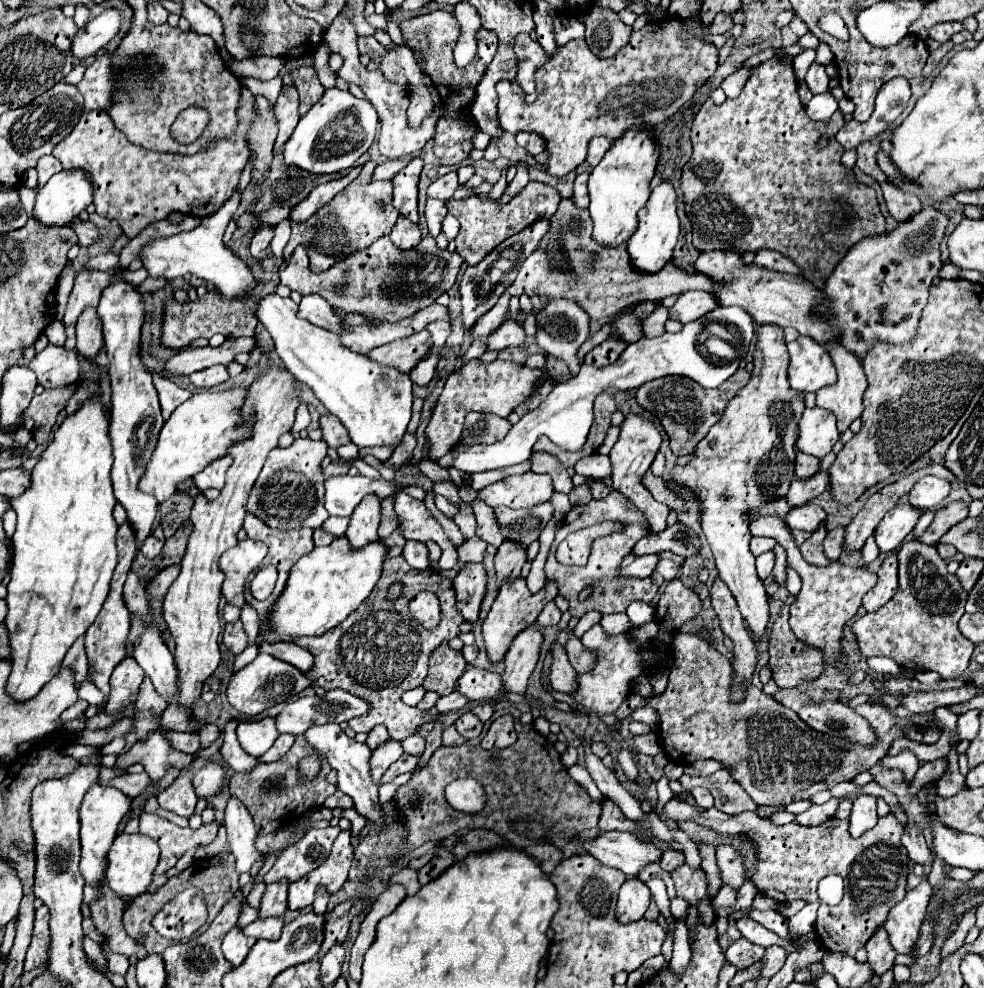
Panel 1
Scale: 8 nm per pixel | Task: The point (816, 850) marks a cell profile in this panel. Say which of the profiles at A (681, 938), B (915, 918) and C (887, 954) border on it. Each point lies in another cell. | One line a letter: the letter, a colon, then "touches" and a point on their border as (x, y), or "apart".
A: apart
B: touches (892, 907)
C: touches (871, 937)

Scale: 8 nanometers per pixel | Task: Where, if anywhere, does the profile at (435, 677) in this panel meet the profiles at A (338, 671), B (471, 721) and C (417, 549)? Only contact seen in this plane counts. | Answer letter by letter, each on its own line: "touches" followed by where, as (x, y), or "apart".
A: touches (428, 660)
B: apart
C: apart

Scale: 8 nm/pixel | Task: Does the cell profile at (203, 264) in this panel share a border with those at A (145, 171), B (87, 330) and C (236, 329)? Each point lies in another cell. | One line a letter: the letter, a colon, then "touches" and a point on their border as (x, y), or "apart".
A: touches (221, 205)
B: apart
C: touches (229, 298)

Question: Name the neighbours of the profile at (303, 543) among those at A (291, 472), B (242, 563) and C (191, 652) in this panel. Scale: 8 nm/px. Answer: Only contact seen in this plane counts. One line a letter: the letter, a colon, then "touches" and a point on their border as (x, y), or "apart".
A: touches (276, 528)
B: touches (265, 546)
C: touches (243, 520)

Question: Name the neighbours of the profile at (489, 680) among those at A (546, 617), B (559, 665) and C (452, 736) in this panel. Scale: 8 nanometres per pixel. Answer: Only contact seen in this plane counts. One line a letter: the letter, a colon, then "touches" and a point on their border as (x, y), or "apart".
A: apart
B: apart
C: apart

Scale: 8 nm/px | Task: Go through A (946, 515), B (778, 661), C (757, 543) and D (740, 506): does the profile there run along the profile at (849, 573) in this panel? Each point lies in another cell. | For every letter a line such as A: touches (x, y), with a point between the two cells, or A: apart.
A: apart
B: touches (800, 639)
C: touches (766, 537)
D: touches (749, 524)

